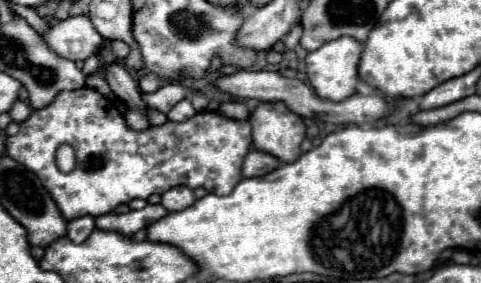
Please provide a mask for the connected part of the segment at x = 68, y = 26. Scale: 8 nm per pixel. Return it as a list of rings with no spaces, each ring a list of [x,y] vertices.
[[[69,16],[67,20],[49,26],[43,34],[43,40],[55,54],[73,62],[95,56],[107,44],[87,16]]]

